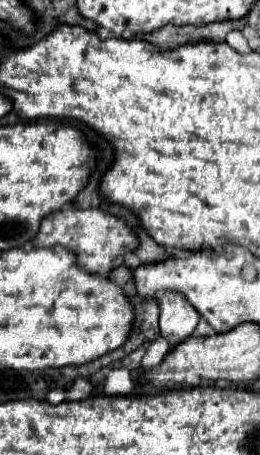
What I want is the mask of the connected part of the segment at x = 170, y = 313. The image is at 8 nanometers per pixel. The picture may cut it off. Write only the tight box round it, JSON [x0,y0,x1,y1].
[159,292,199,346]

